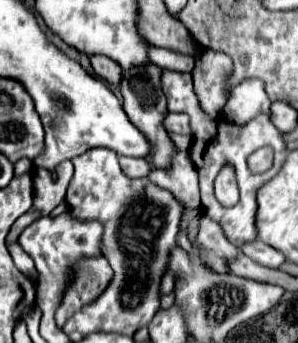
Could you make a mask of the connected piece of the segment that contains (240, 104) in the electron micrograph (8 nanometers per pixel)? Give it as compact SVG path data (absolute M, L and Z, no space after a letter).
M246 78L238 86L234 86L230 100L224 106L224 116L234 124L244 124L258 112L268 114L270 104L272 102L268 100L264 82L260 78Z

